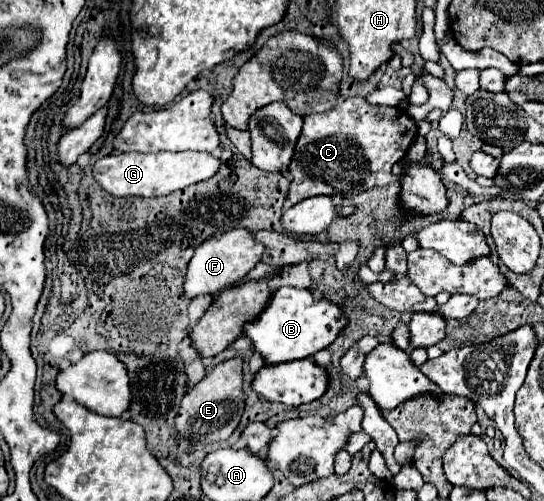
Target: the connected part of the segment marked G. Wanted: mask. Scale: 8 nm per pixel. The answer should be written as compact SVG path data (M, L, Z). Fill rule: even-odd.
M182 151L182 153L110 153L94 165L94 179L116 197L160 197L184 189L192 183L214 177L220 167L220 159L204 151Z

